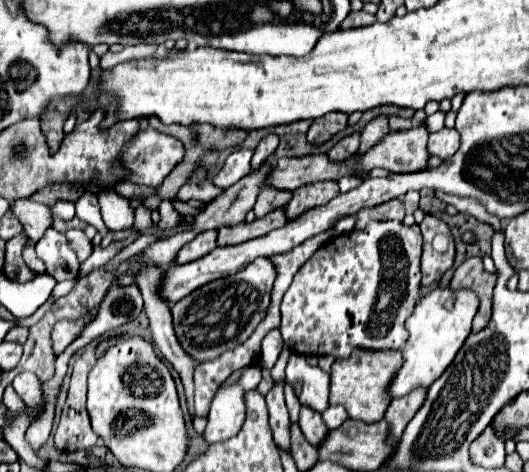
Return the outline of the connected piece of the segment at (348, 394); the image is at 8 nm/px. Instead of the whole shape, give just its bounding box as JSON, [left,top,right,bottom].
[331,348,401,422]

